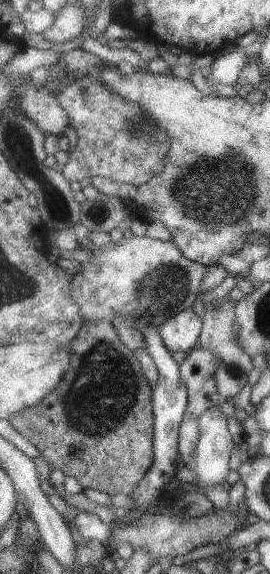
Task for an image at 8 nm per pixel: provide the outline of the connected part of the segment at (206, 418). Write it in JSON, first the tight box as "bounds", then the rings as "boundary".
{"bounds":[190,408,241,485],"boundary":[[[209,408],[200,419],[203,429],[196,460],[190,470],[195,473],[200,485],[225,483],[231,473],[233,449],[241,439],[239,430],[221,408]]]}

